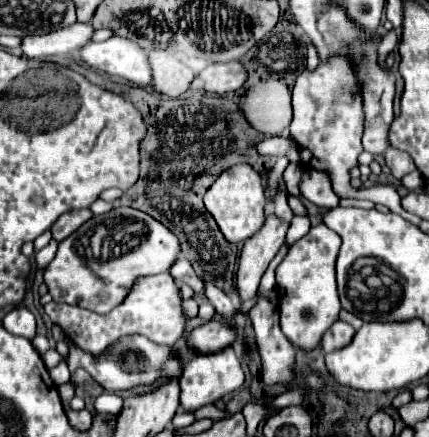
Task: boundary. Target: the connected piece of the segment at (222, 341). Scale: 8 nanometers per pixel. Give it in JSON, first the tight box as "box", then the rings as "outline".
{"box":[185,321,235,355],"outline":[[[209,321],[209,323],[203,323],[197,329],[193,329],[185,337],[185,341],[187,341],[189,349],[197,351],[199,355],[205,355],[209,351],[217,351],[221,347],[233,345],[235,331],[221,321]]]}

